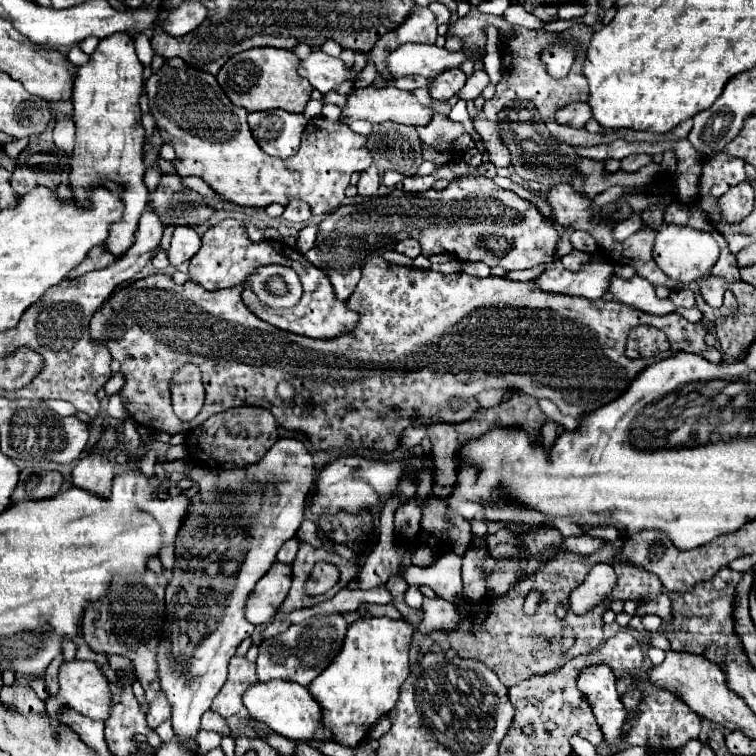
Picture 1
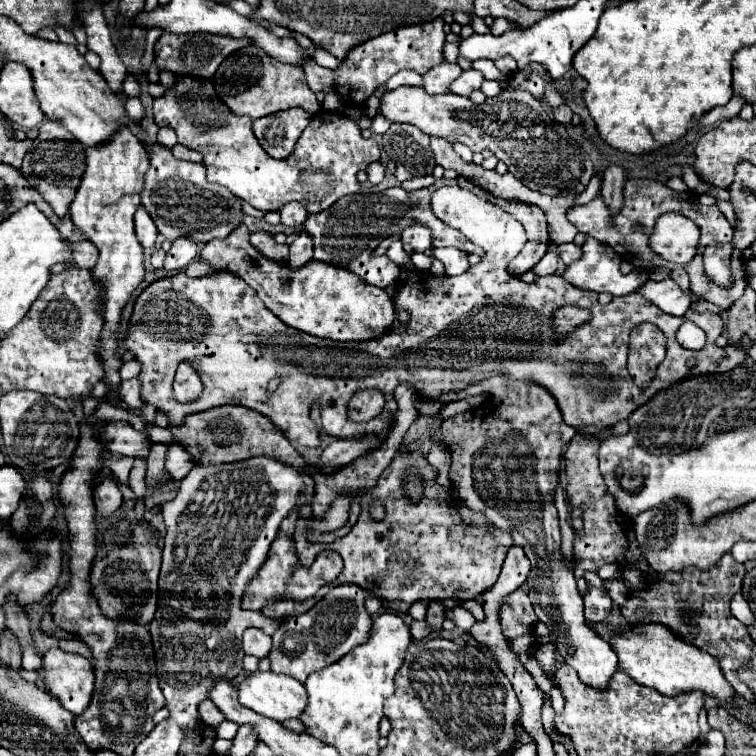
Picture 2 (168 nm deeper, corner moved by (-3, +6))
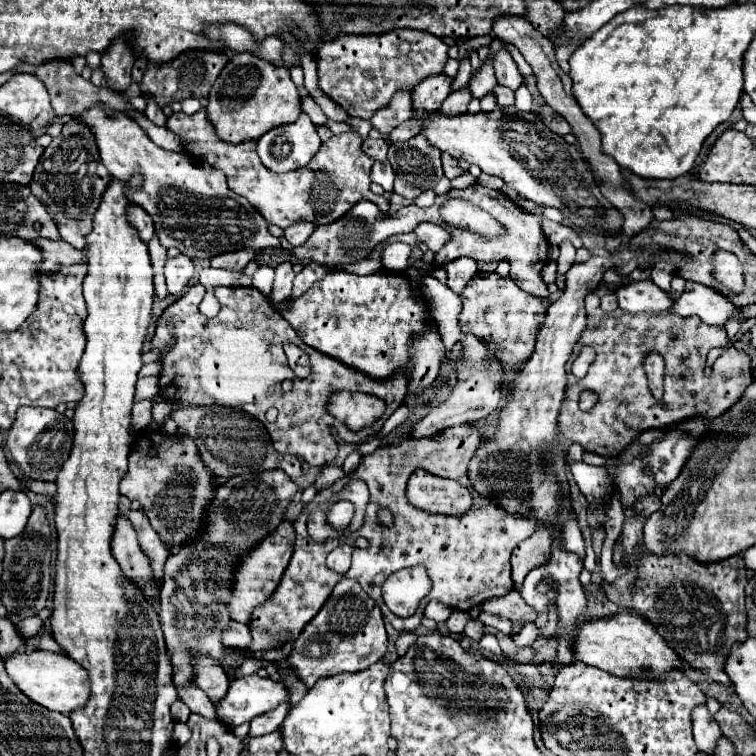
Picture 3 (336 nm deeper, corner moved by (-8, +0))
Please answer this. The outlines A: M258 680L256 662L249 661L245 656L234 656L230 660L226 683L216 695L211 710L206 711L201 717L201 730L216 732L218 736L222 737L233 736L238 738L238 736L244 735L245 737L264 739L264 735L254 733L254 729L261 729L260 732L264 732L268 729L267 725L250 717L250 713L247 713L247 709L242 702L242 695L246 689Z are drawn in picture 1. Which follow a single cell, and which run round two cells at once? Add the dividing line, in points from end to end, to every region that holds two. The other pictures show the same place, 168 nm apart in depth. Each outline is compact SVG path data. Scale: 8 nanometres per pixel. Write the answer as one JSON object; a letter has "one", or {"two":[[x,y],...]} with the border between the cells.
{"A":{"two":[[211,710],[213,709],[225,721],[232,735]]}}

